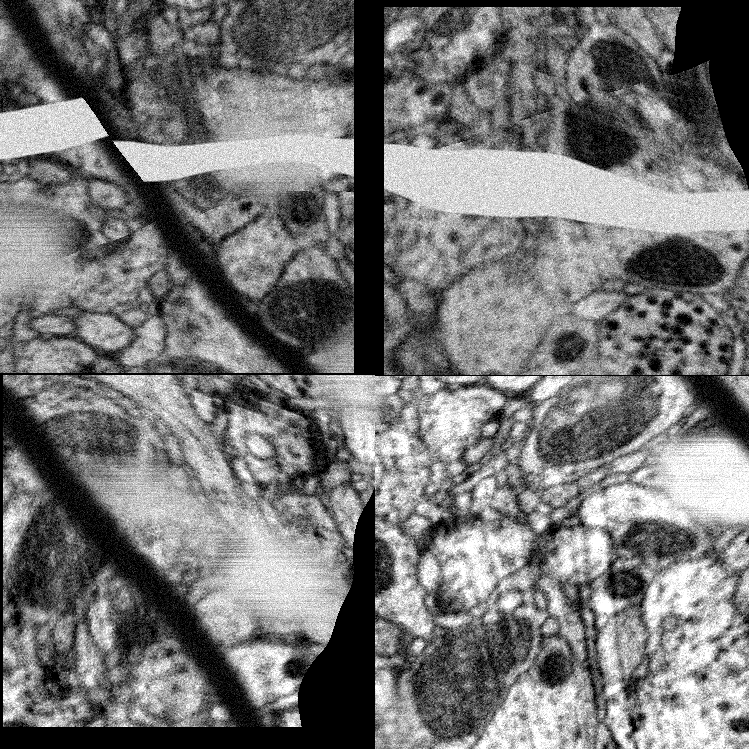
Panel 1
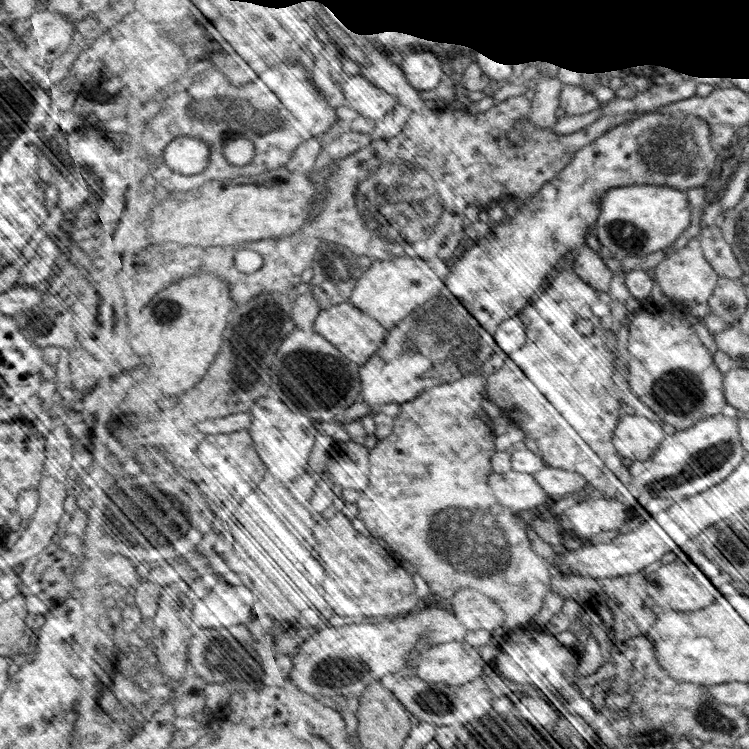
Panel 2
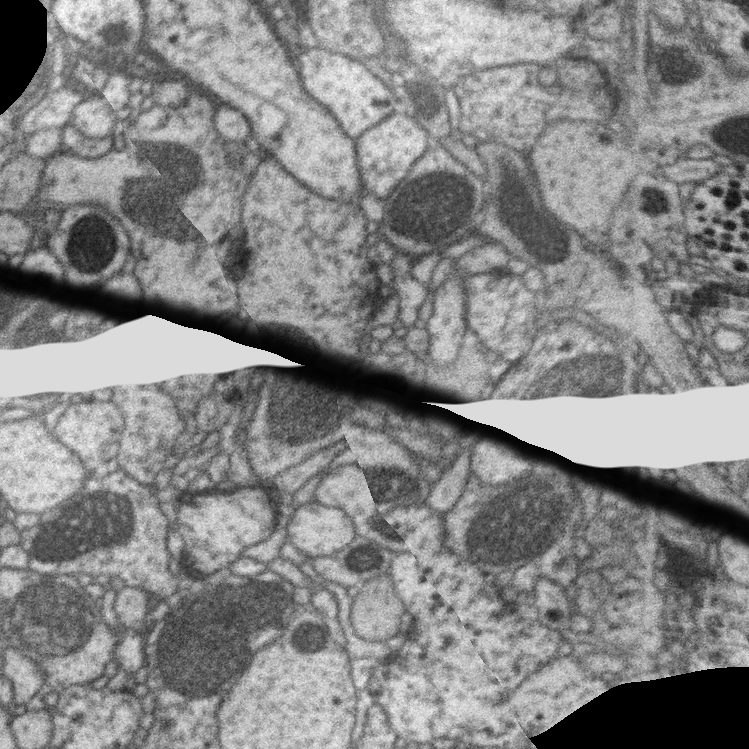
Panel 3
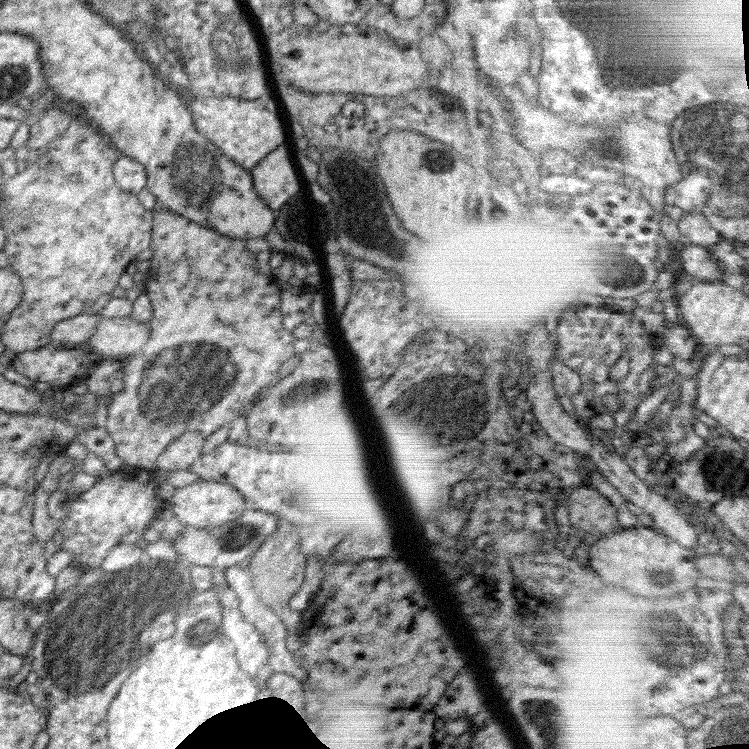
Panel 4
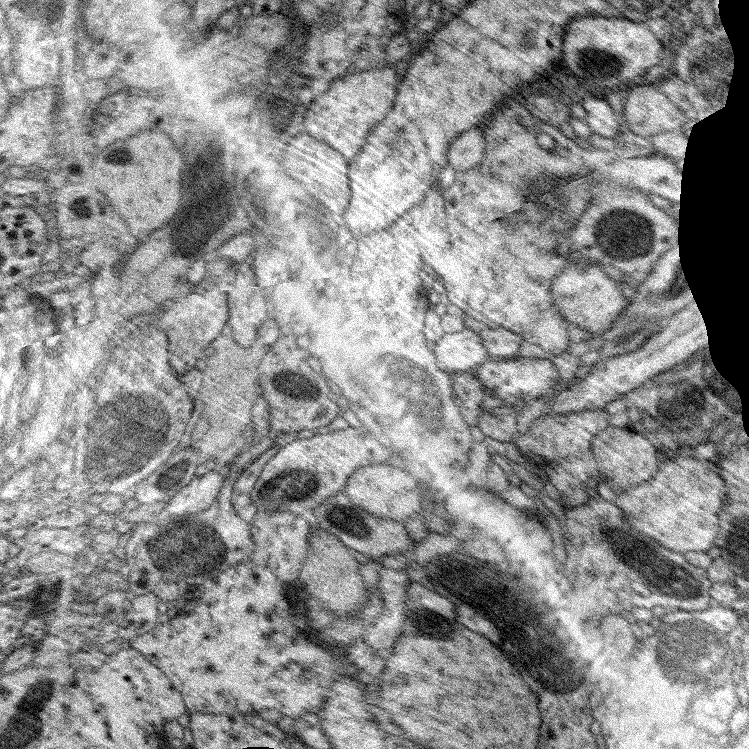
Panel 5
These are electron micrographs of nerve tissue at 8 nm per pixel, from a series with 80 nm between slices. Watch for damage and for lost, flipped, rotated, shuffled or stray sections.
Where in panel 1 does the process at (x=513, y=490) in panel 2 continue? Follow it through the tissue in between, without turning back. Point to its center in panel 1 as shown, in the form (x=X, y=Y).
(x=101, y=330)

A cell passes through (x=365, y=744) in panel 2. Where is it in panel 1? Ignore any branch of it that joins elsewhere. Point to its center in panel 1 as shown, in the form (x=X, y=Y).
(x=620, y=648)

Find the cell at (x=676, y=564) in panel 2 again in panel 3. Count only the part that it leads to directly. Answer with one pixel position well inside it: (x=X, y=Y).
(x=92, y=430)

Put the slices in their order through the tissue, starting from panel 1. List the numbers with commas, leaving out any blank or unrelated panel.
1, 3, 5, 4, 2

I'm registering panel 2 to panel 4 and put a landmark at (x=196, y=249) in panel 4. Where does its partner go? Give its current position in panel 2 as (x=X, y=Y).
(x=447, y=407)

